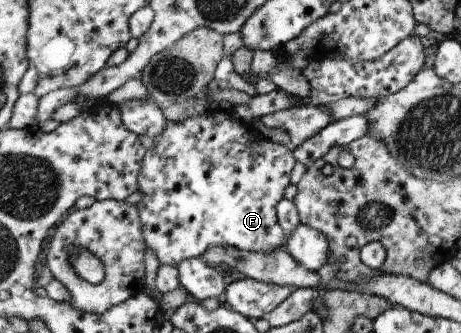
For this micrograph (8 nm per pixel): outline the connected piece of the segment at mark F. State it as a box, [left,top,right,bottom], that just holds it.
[137,109,298,267]

